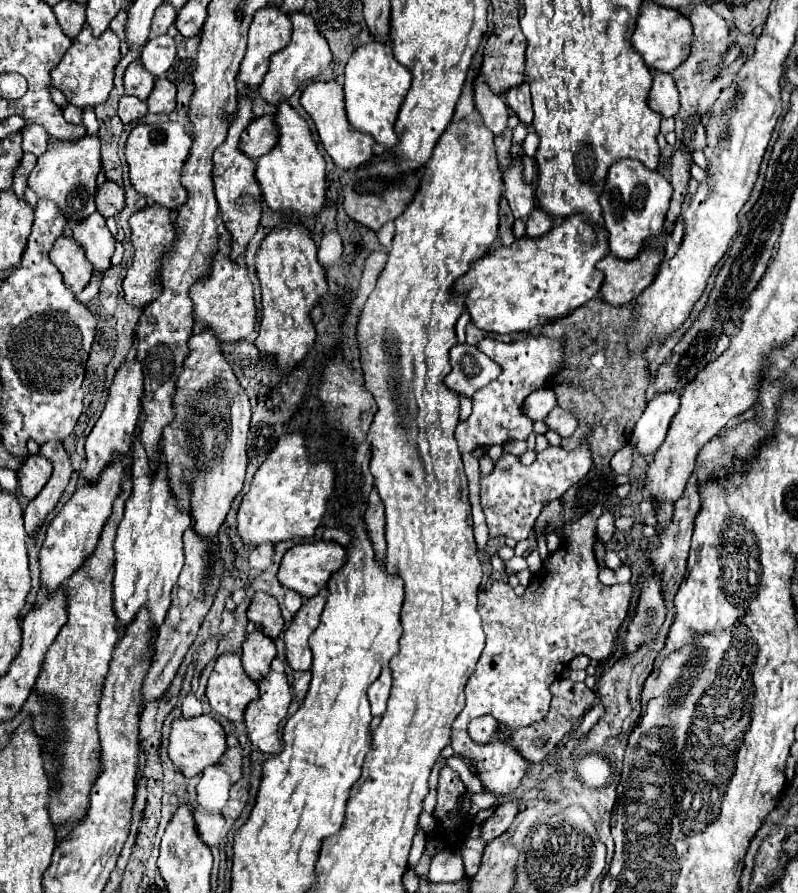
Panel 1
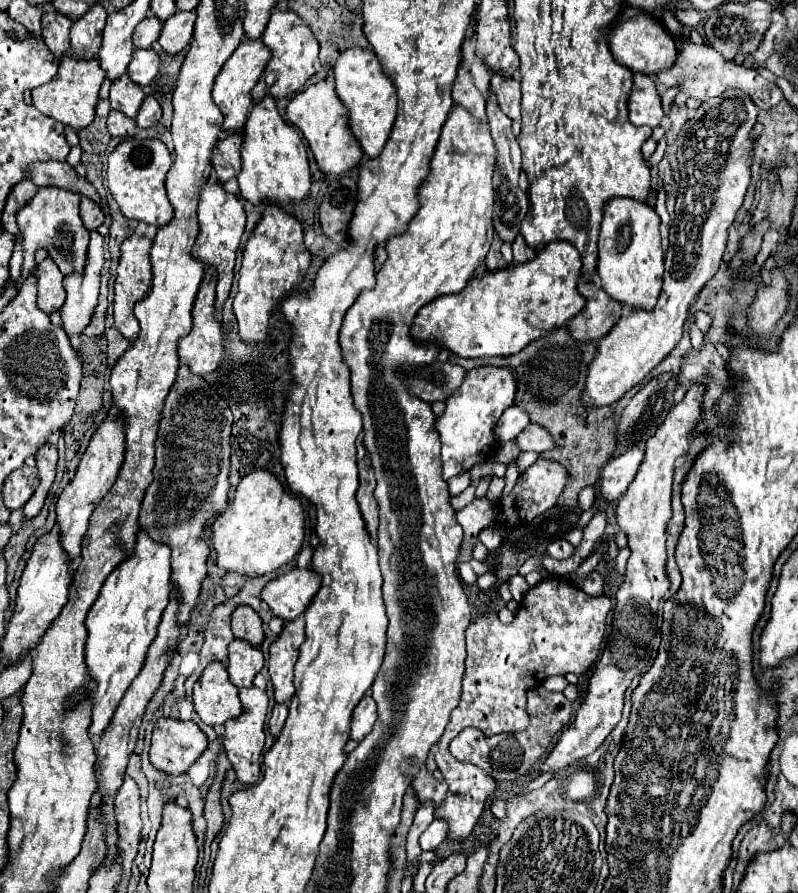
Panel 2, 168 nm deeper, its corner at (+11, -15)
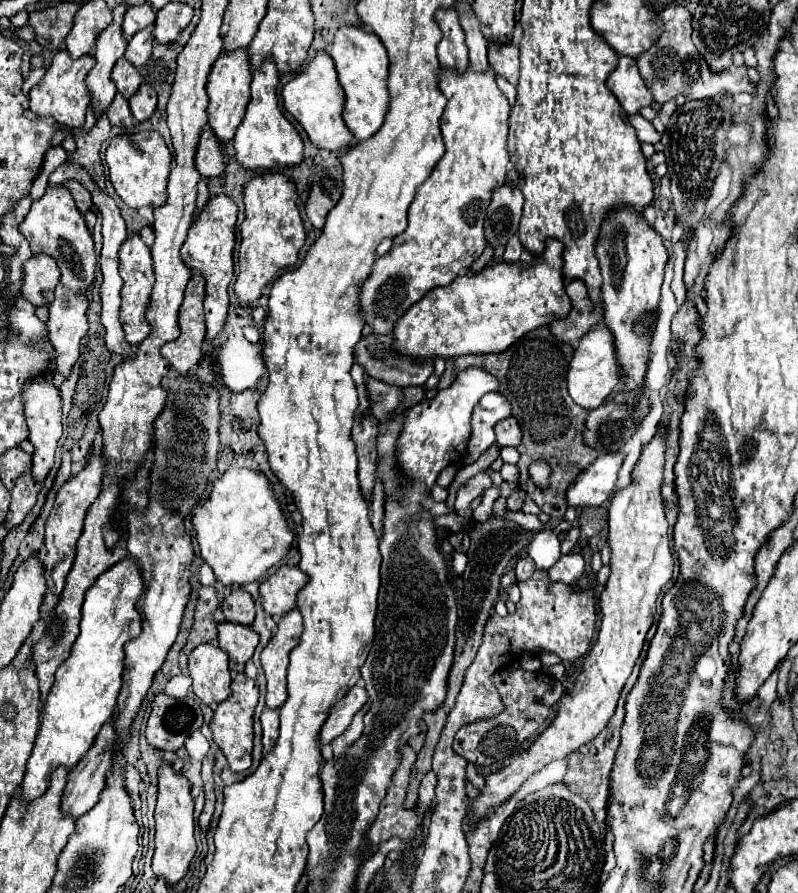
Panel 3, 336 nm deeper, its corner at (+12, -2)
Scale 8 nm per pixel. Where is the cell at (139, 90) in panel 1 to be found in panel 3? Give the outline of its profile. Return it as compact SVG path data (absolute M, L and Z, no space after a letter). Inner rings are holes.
M119 58L115 68L113 68L113 82L117 86L117 92L123 94L127 100L137 92L139 84L141 84L141 74L135 70L135 66L125 60L125 58Z

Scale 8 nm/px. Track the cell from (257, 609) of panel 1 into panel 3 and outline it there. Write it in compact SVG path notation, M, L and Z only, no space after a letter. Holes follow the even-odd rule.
M243 588L231 590L225 596L225 600L221 604L221 610L225 614L225 620L229 620L229 622L237 622L237 624L243 624L243 626L251 626L253 624L255 602L253 602L251 594L245 592Z

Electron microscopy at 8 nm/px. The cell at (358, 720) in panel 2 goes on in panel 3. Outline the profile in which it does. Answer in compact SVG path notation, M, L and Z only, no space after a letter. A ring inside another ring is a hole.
M355 684L349 694L345 698L341 698L333 708L331 714L327 716L321 732L319 732L319 744L325 746L329 744L333 738L337 738L339 734L343 734L347 730L347 726L351 724L353 714L367 702L367 692L361 684Z

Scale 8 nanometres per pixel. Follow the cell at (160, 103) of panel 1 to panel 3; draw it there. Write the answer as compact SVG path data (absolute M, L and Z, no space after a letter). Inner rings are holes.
M141 84L139 90L133 94L133 98L129 98L129 106L131 106L133 116L139 122L143 122L143 120L147 120L155 112L157 92L149 84Z

